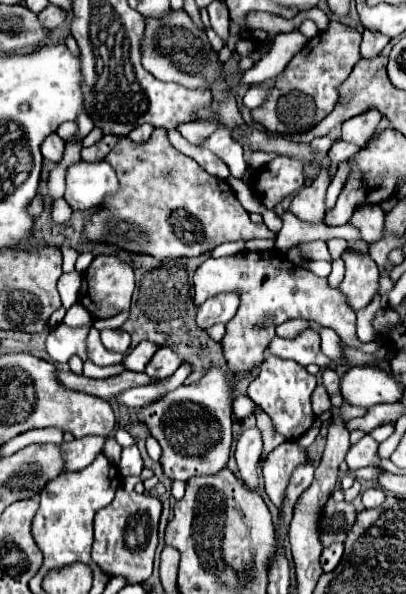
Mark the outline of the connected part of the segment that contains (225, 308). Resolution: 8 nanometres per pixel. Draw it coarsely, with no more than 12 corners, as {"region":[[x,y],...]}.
{"region":[[238,294],[208,298],[196,314],[200,328],[228,324],[238,310]]}

